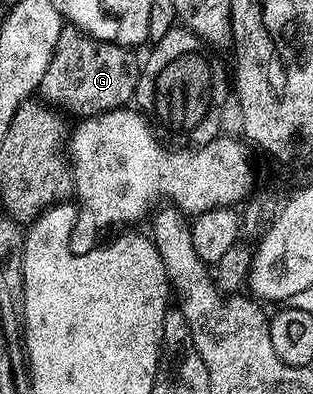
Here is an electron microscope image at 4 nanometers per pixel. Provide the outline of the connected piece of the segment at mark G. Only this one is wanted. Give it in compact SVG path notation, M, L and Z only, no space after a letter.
M73 25L63 26L48 73L44 73L44 81L38 86L37 94L41 102L59 112L78 115L74 117L89 117L125 107L135 98L138 89L140 63L134 60L134 55L129 47L93 39Z

